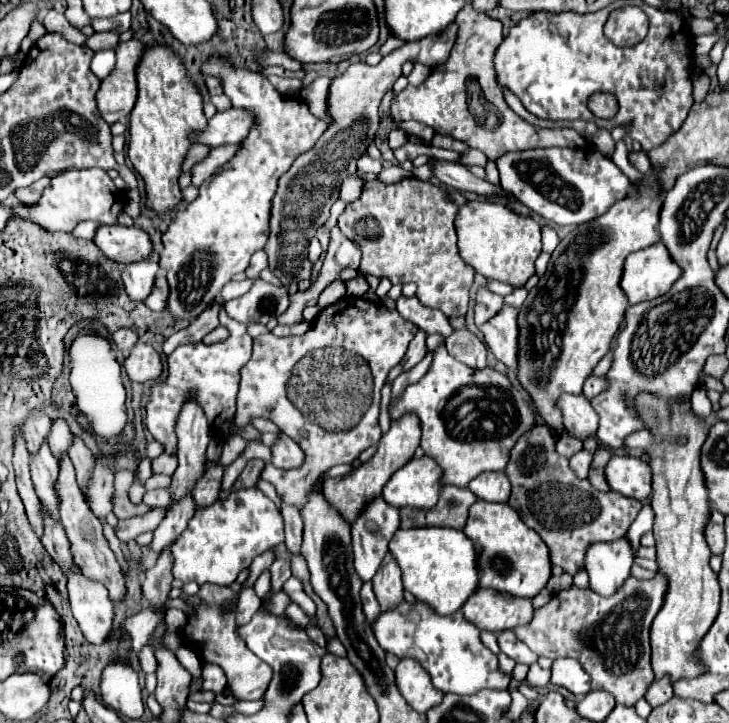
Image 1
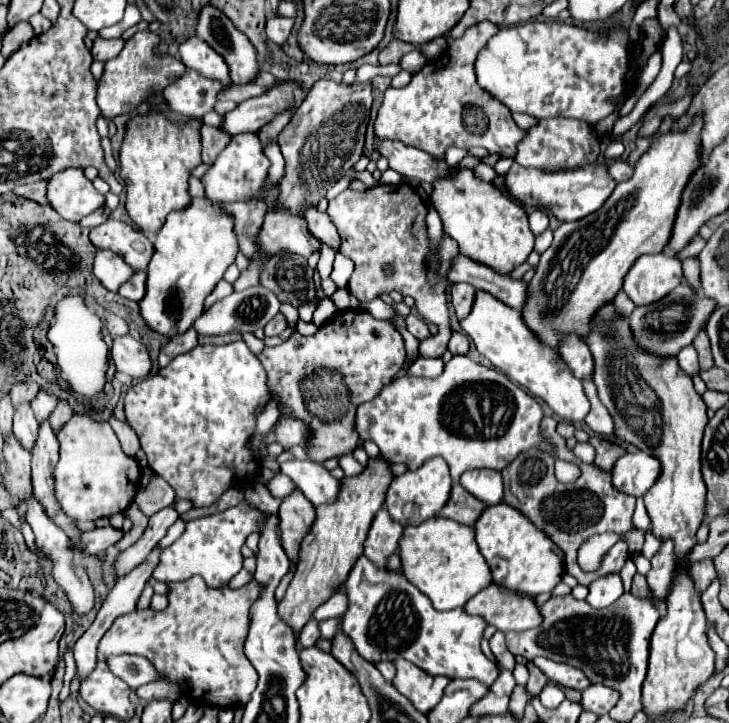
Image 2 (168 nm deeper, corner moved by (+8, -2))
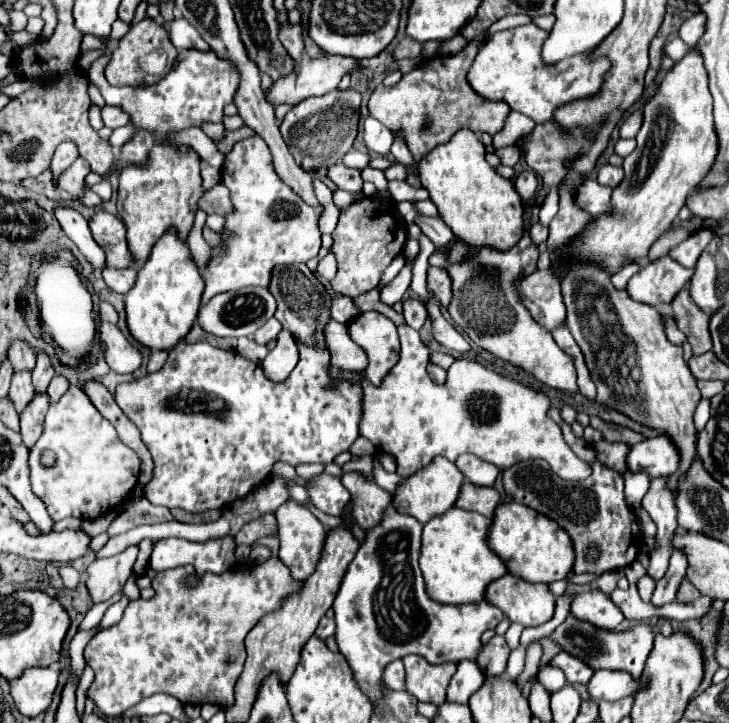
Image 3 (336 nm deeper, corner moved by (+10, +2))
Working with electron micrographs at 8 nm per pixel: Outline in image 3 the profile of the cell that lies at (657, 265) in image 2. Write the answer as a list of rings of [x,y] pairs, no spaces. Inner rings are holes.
[[[663,256],[641,268],[641,272],[629,280],[627,292],[633,296],[633,300],[645,302],[649,306],[671,304],[677,292],[689,284],[691,276],[693,270],[673,262],[669,256]]]

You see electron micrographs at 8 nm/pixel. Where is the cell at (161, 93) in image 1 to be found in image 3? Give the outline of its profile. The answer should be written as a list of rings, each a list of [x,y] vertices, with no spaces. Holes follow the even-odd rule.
[[[153,148],[153,156],[145,168],[125,168],[119,174],[119,196],[117,210],[119,218],[127,228],[127,242],[135,266],[139,268],[151,254],[155,242],[169,230],[175,228],[181,240],[187,240],[197,202],[203,196],[199,156],[195,152],[173,152],[173,148]]]

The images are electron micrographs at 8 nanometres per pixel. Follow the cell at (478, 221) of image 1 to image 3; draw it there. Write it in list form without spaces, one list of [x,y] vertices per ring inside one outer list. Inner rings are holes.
[[[469,128],[457,130],[449,142],[439,144],[423,156],[419,160],[419,178],[435,202],[441,220],[445,220],[455,236],[471,246],[489,244],[491,248],[513,248],[517,238],[521,238],[521,198],[513,182],[499,176],[497,170],[487,164],[485,146]]]

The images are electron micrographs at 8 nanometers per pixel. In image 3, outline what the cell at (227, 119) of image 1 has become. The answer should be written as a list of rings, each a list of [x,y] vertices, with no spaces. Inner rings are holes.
[[[325,54],[323,58],[317,58],[317,60],[303,60],[299,64],[295,64],[295,70],[289,74],[289,76],[283,76],[281,80],[273,82],[271,90],[265,94],[267,100],[277,106],[277,104],[299,104],[301,100],[309,98],[309,96],[321,96],[321,94],[327,94],[331,90],[337,88],[337,84],[341,82],[343,76],[347,74],[353,74],[357,70],[361,70],[361,62],[357,58],[349,58],[349,56],[337,56],[337,54]]]

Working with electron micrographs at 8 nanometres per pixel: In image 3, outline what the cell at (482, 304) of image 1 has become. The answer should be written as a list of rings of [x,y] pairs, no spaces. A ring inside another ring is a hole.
[[[429,268],[429,272],[427,272],[427,288],[439,298],[439,302],[443,306],[449,304],[451,280],[449,280],[449,274],[443,268]]]

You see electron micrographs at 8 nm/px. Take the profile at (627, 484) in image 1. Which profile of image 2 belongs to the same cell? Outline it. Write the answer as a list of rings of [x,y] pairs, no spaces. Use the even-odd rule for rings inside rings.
[[[633,452],[621,456],[611,470],[613,486],[619,492],[637,498],[647,494],[647,490],[655,484],[657,476],[659,476],[659,462],[653,456],[647,456],[645,452]]]

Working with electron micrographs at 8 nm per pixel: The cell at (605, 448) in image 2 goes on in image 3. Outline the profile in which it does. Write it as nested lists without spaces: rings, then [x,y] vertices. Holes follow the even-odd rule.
[[[591,416],[591,424],[603,432],[605,440],[621,440],[621,442],[625,442],[629,446],[645,440],[643,434],[633,432],[629,428],[623,428],[623,426],[617,426],[617,424],[611,424],[611,422],[605,422],[605,420],[597,418],[597,416]]]

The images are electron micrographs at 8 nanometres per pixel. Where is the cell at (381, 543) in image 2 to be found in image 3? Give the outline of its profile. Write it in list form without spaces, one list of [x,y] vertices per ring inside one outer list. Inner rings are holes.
[[[347,472],[341,476],[341,482],[351,494],[353,520],[361,528],[369,528],[377,524],[391,496],[361,472]]]

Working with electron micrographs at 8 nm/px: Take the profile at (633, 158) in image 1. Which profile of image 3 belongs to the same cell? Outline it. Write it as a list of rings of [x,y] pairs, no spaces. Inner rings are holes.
[[[605,164],[605,166],[599,168],[599,176],[597,176],[597,182],[599,182],[599,184],[617,188],[621,180],[623,180],[623,168],[615,168],[615,166],[611,166],[611,164]]]

